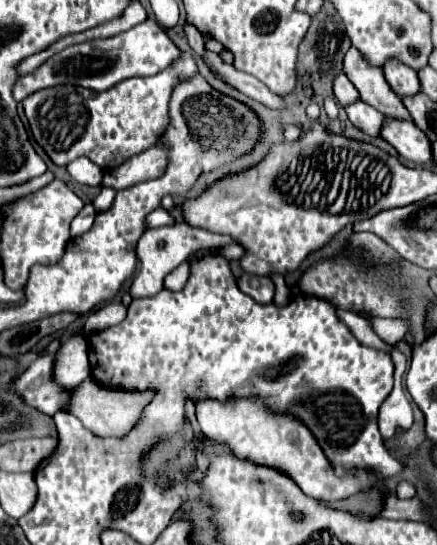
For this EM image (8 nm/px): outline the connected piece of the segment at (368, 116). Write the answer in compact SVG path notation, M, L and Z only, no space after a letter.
M357 100L345 106L345 112L359 130L363 130L369 136L379 136L379 124L383 124L383 114L379 110L371 108L363 100Z

